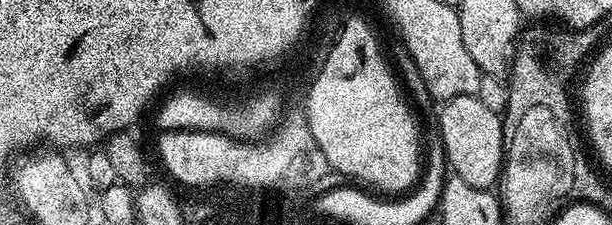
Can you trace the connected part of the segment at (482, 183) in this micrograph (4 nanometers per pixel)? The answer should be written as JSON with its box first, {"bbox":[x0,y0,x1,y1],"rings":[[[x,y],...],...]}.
{"bbox":[440,94,504,190],"rings":[[[471,94],[443,103],[440,109],[440,133],[447,165],[457,178],[474,188],[487,190],[500,181],[504,165],[504,124],[501,115],[490,112],[482,100]]]}

